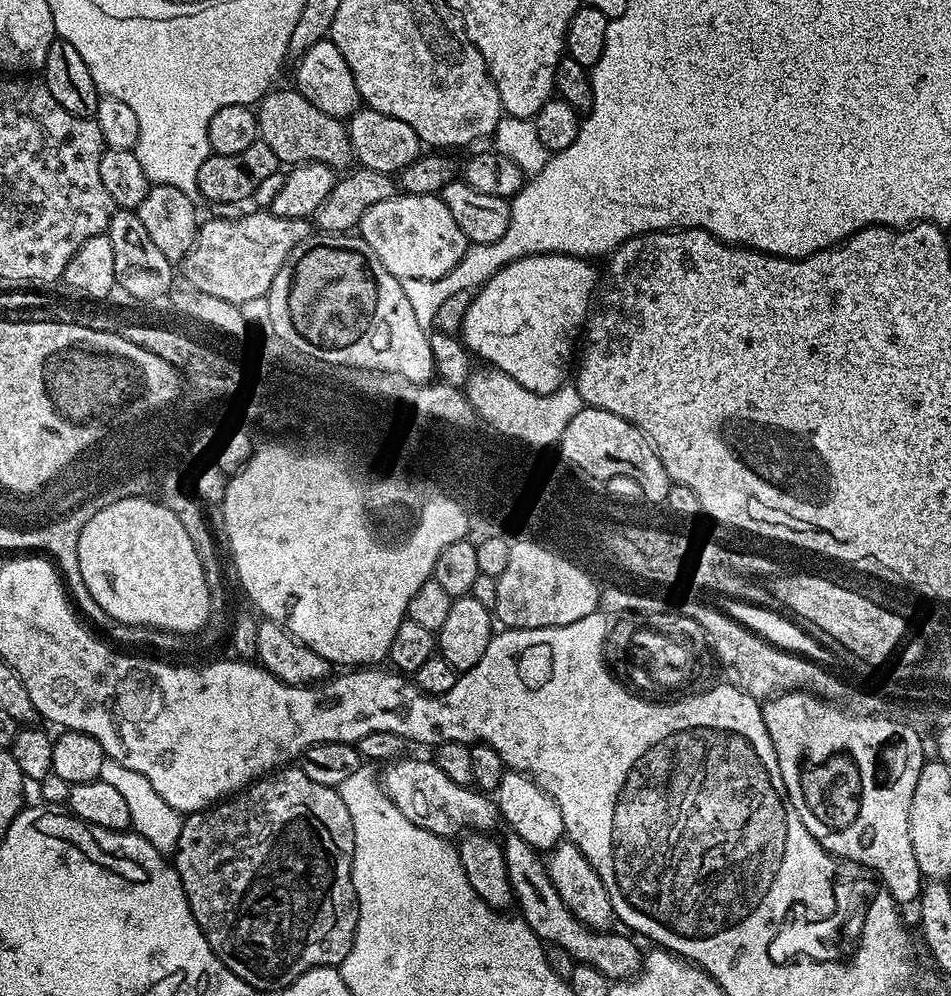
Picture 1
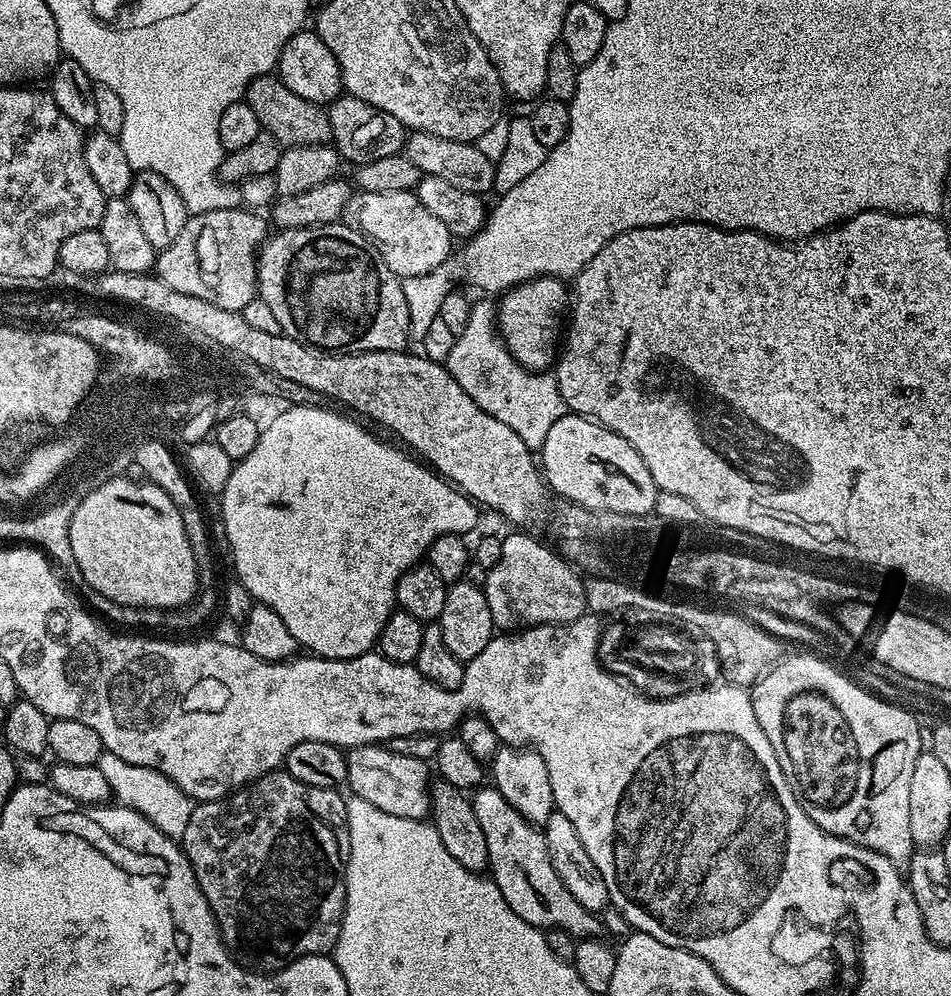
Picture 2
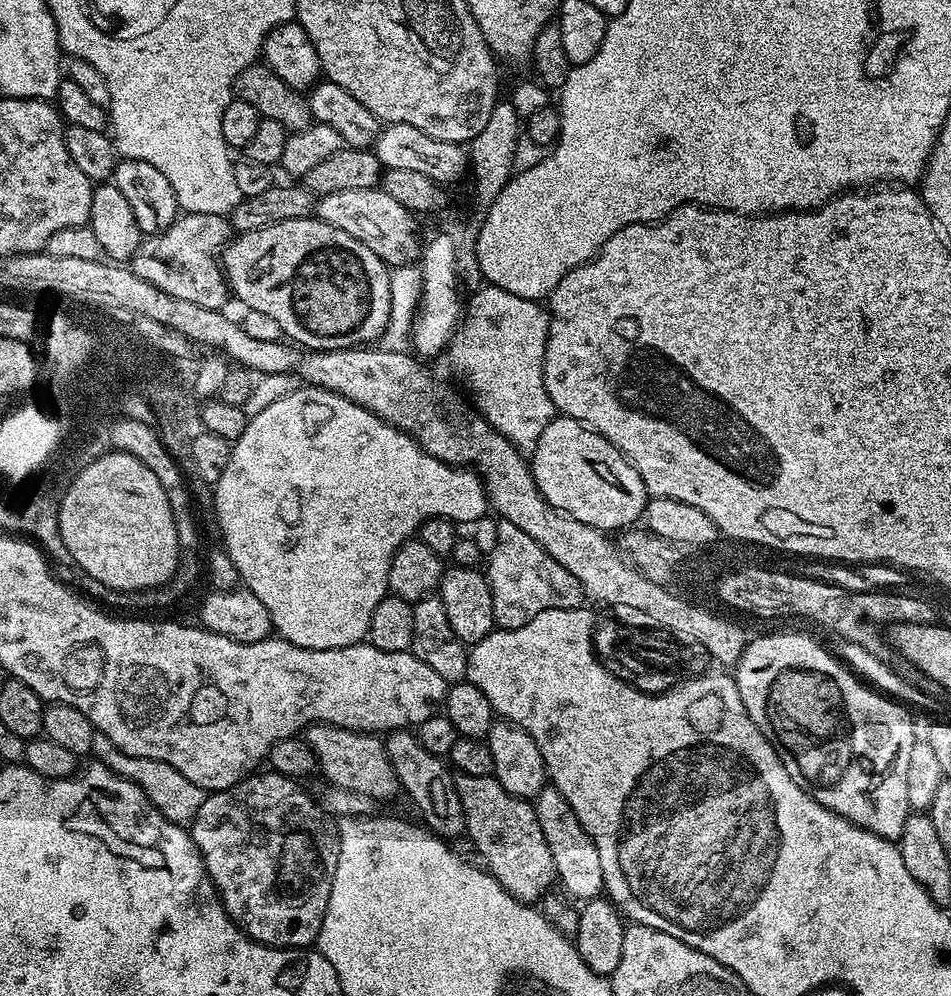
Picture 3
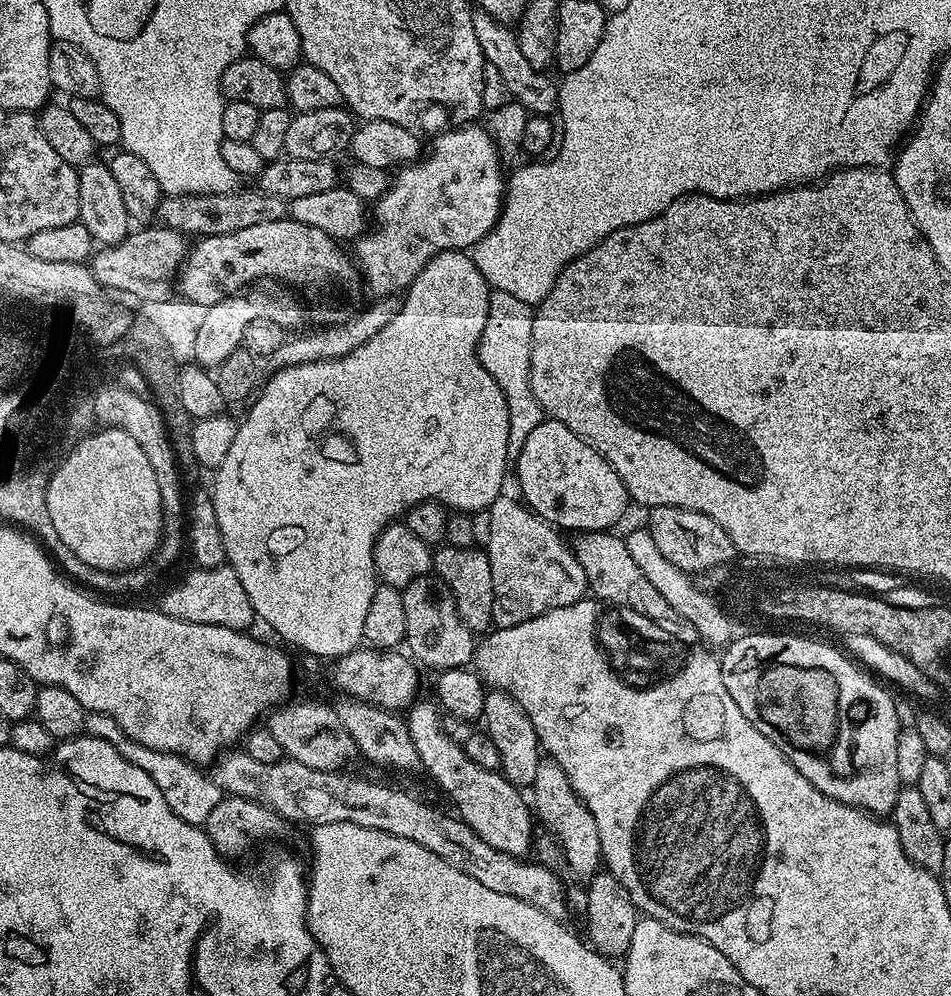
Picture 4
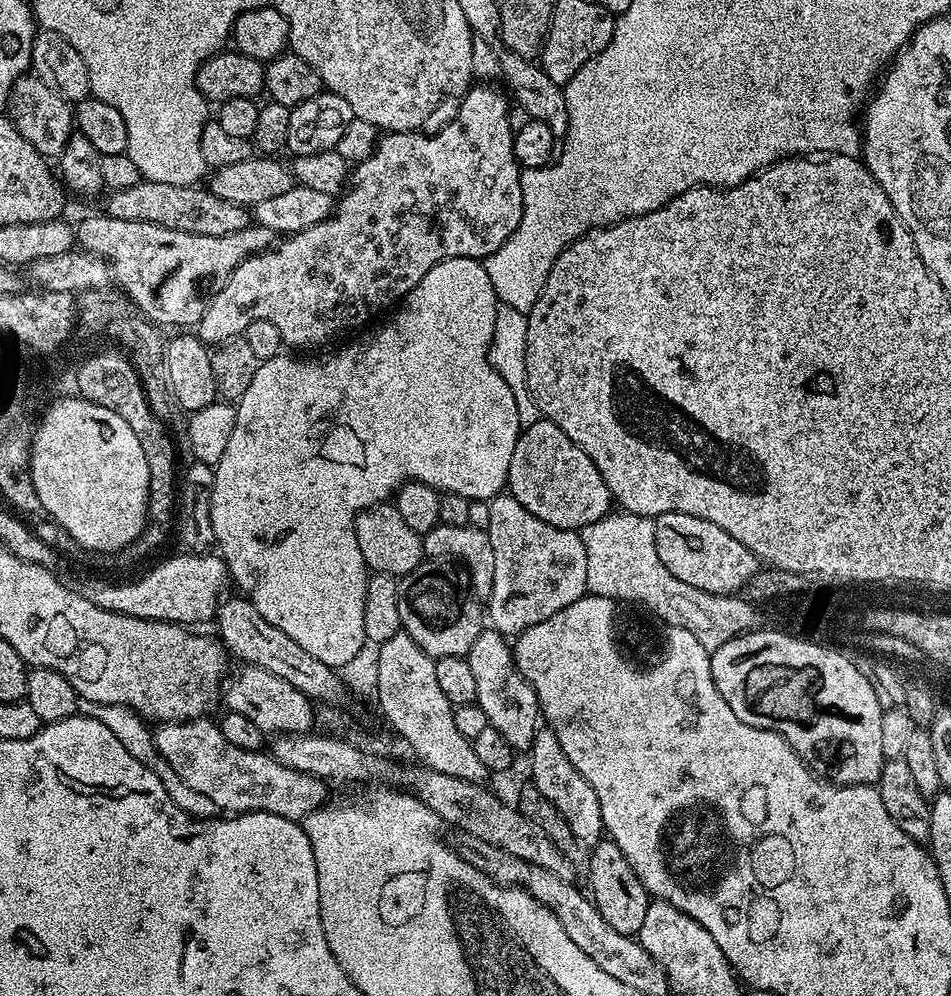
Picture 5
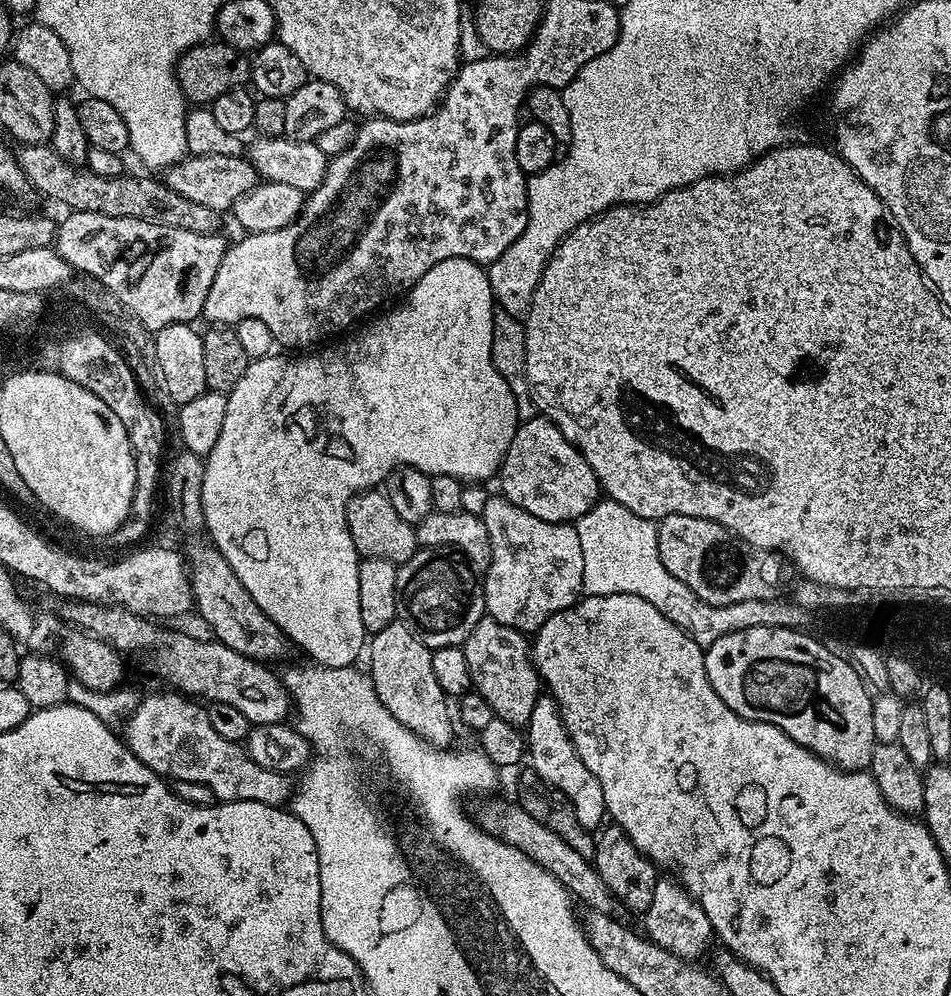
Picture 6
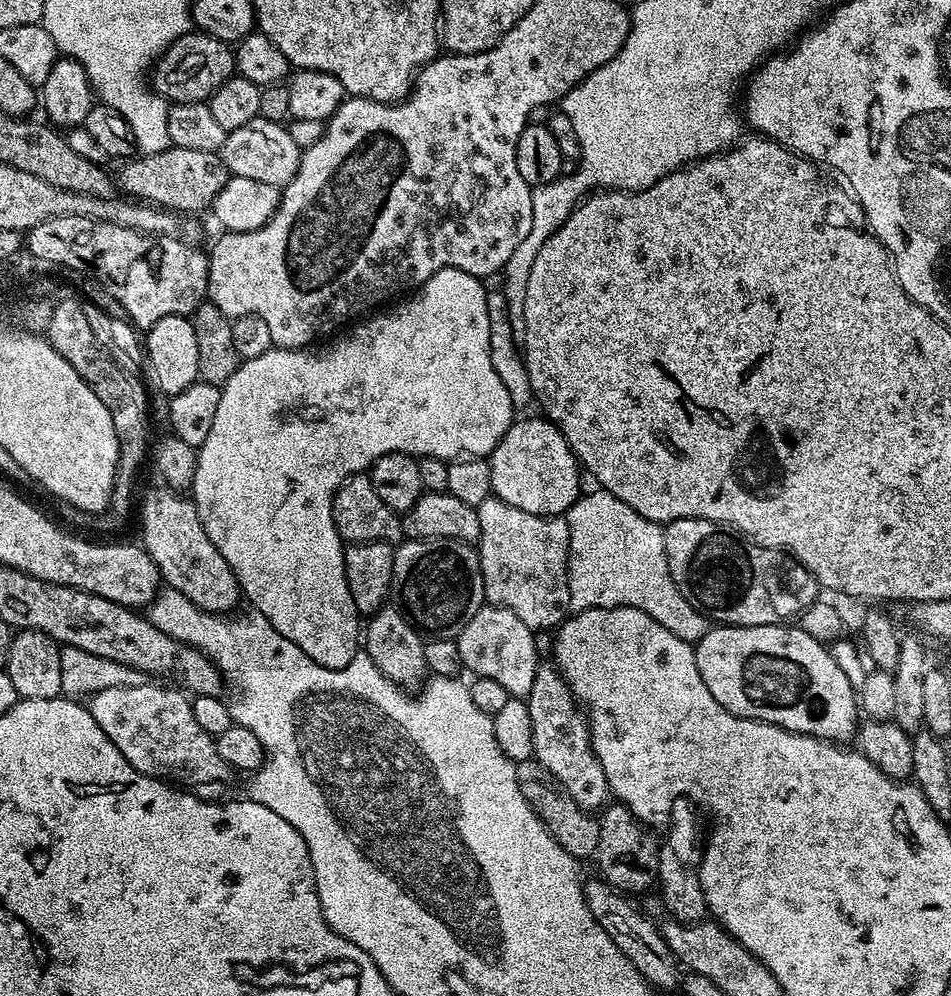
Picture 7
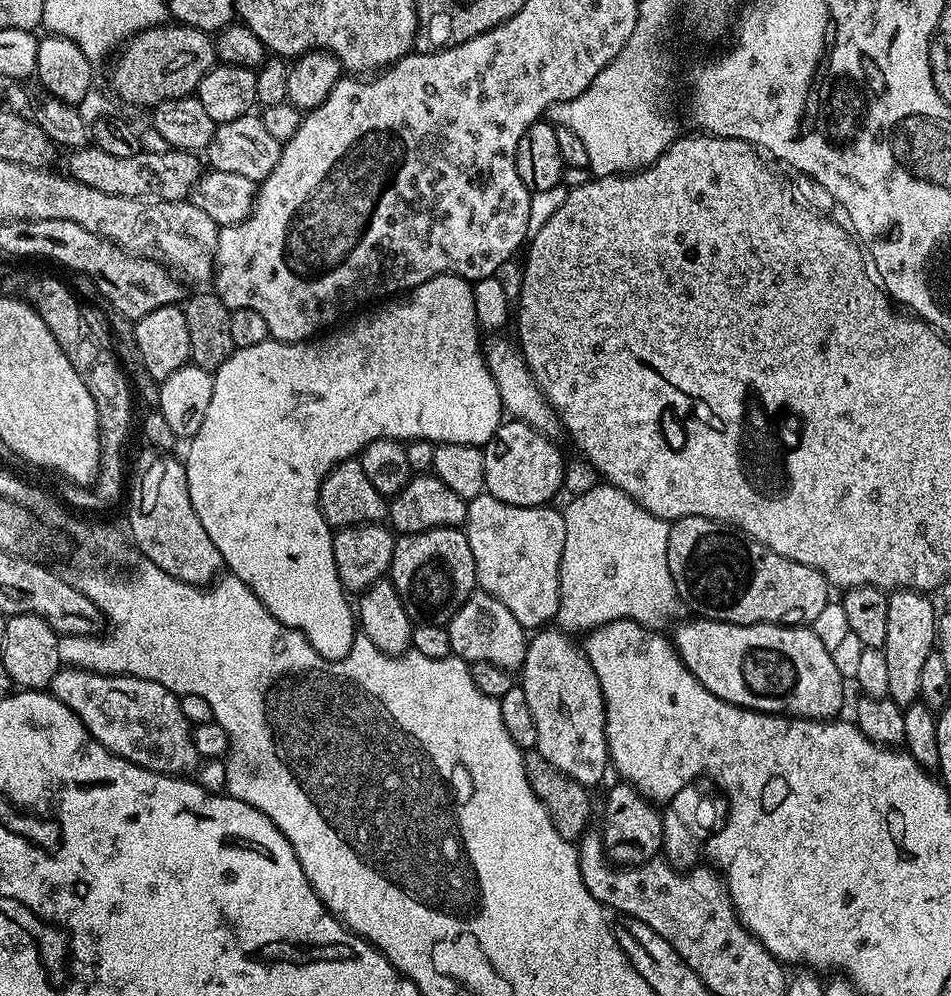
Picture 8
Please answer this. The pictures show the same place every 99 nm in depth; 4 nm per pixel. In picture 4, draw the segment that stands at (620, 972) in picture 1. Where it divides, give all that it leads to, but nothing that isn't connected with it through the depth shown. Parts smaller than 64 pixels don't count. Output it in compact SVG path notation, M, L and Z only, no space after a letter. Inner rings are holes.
M417 699L406 712L406 723L410 739L414 741L414 750L418 750L420 768L423 771L428 771L436 779L437 786L452 799L452 804L456 807L453 808L455 815L464 820L466 826L470 826L470 830L474 830L474 834L478 834L478 838L482 838L482 842L494 846L494 850L502 850L502 854L527 857L533 851L534 812L525 793L515 784L510 783L500 772L482 770L482 766L470 762L470 758L466 758L464 745L454 742L454 738L446 738L446 730L442 730L442 722L440 721L441 709L431 699L428 700Z

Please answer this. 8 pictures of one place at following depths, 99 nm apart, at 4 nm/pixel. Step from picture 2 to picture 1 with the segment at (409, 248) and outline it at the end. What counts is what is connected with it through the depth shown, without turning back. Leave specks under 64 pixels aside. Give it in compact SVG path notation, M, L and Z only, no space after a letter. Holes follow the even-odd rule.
M397 194L386 198L386 202L378 202L360 215L358 234L378 254L378 262L401 282L406 278L440 280L458 266L470 246L466 234L454 222L454 214L450 214L439 195Z

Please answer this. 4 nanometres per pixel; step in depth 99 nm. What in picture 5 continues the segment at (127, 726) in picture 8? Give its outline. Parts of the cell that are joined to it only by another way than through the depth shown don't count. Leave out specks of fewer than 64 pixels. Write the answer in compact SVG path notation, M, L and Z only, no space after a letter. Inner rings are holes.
M212 718L161 724L155 729L154 741L160 758L168 763L174 774L182 778L190 790L206 794L224 814L269 812L300 822L311 812L323 808L329 799L329 785L325 781L282 766L282 762L263 751L238 750L238 746L233 746L222 735L219 723Z

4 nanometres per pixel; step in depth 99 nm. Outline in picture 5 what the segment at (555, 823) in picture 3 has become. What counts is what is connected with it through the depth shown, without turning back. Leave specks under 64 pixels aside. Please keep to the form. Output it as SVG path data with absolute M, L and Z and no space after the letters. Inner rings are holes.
M547 726L536 729L536 736L532 740L530 757L532 756L532 776L530 783L538 790L542 790L542 795L550 798L562 814L562 818L569 824L571 833L578 841L584 843L586 847L592 848L605 835L604 823L602 822L602 806L598 806L598 794L594 794L594 786L574 770L574 762L566 758L562 746L558 743L556 733Z

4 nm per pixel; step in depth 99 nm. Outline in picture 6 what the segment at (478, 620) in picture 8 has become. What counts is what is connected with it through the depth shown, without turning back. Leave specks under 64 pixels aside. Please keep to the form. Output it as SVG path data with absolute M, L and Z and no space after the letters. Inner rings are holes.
M485 618L474 626L462 645L466 662L470 665L470 678L475 691L490 702L497 720L505 720L517 726L527 725L534 710L534 702L542 692L542 681L536 672L530 655L530 640L516 628L502 626L502 622Z

